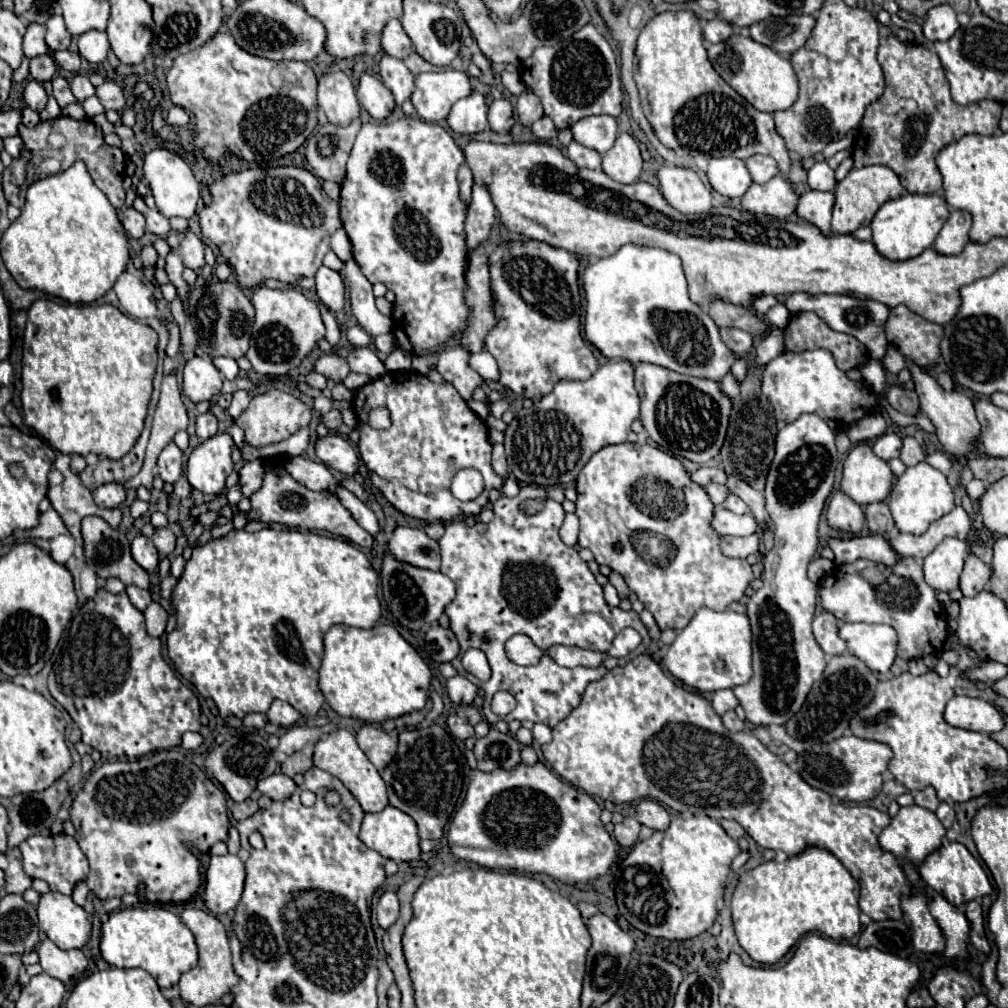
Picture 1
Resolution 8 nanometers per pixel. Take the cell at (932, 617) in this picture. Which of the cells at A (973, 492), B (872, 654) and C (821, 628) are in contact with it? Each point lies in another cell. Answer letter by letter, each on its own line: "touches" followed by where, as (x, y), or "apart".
A: apart
B: touches (878, 623)
C: touches (831, 614)

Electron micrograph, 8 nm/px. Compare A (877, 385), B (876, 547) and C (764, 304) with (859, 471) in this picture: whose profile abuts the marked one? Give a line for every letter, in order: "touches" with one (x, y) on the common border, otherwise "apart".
A: apart
B: apart
C: apart

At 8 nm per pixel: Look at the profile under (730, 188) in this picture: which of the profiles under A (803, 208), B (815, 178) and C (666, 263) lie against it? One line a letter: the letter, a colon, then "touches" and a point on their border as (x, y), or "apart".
A: apart
B: apart
C: apart

